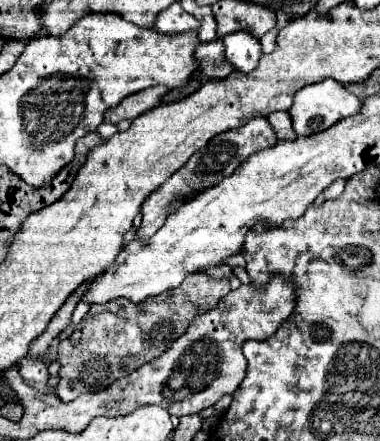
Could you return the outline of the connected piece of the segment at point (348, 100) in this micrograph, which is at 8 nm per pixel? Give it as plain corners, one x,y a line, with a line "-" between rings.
324,79
320,83
306,85
306,89
300,89
294,95
294,105
290,107
288,113
292,117
292,125
294,125
294,131
298,133
298,137
308,137
308,135
314,135
314,133
320,133
320,131
332,127
334,123
338,123
344,117
360,113
360,109
362,109
362,101
354,93
346,91
346,87
342,87
338,81

